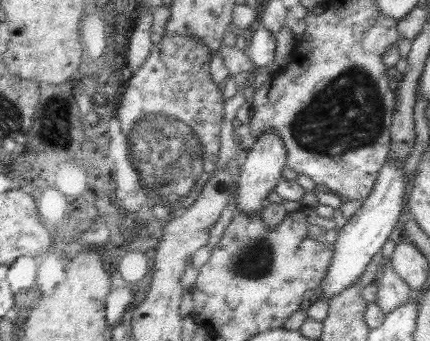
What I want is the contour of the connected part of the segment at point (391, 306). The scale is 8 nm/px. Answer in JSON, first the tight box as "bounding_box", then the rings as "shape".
{"bounding_box":[376,261,410,313],"shape":[[[391,261],[382,262],[376,272],[378,282],[378,293],[376,293],[376,304],[380,306],[382,312],[388,313],[402,306],[410,299],[410,288],[404,279],[394,271]]]}

